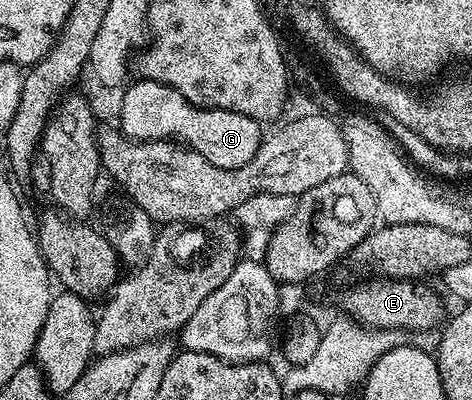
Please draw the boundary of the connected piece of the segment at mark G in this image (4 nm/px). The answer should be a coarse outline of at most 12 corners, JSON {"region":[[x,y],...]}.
{"region":[[137,79],[119,128],[139,142],[169,139],[211,165],[256,155],[262,124],[196,107],[172,86]]}

